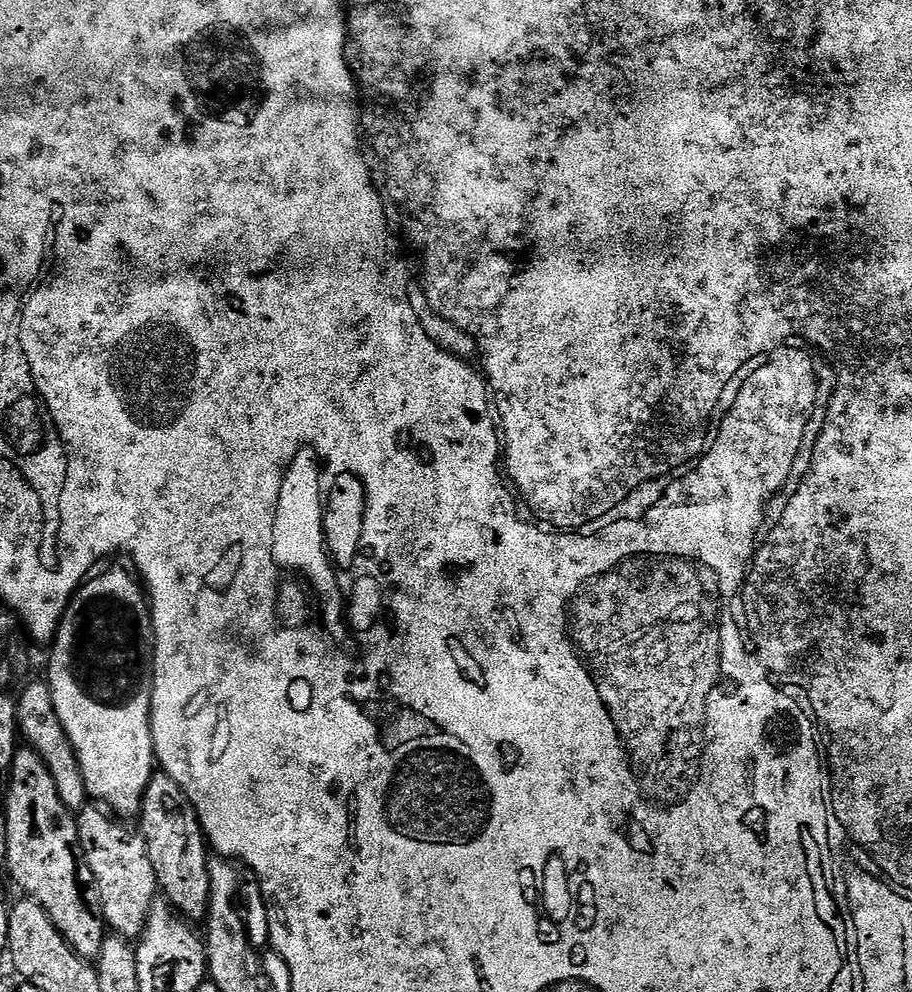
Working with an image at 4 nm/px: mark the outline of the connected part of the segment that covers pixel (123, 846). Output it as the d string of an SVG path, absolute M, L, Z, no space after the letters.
M88 804L79 809L78 823L80 825L80 841L84 847L84 857L92 871L94 888L100 891L100 908L102 919L115 935L127 938L129 941L139 941L144 934L144 927L152 909L152 903L158 899L158 885L154 866L150 862L150 854L146 850L146 842L139 831L127 828L127 823L113 818L107 811L101 810L97 805Z

